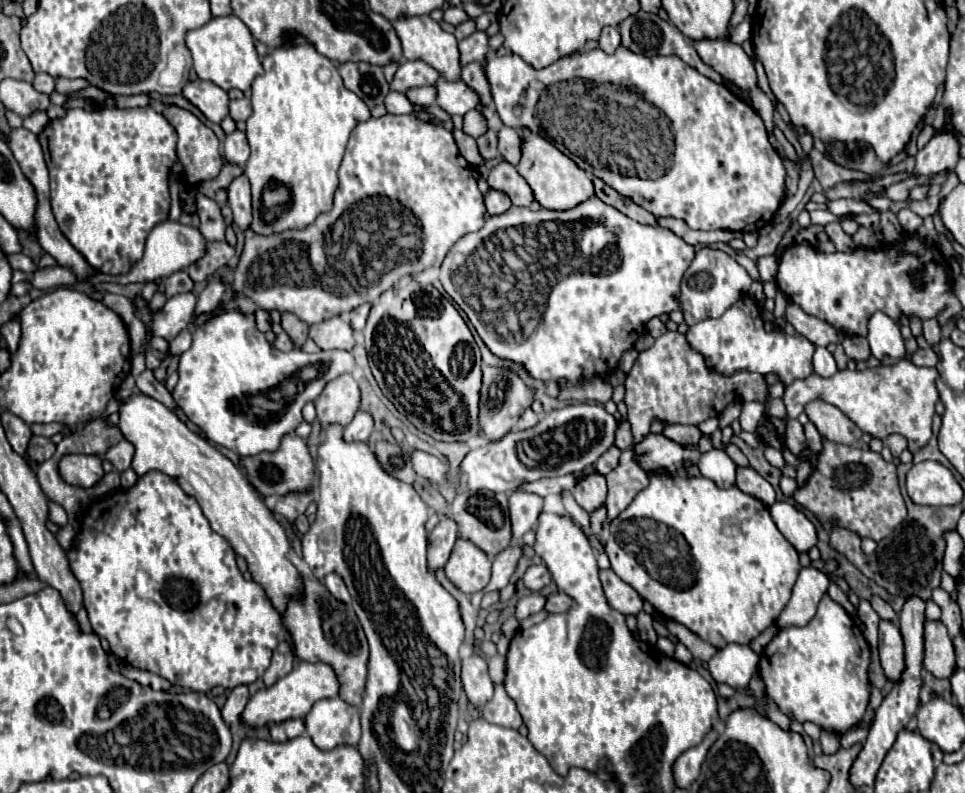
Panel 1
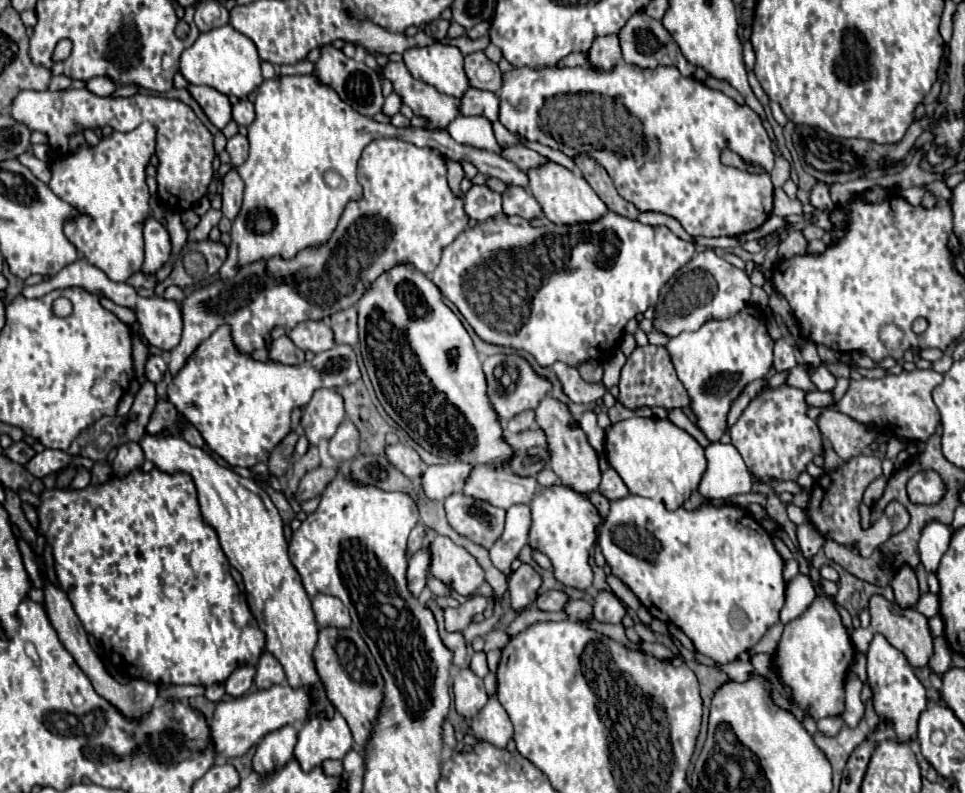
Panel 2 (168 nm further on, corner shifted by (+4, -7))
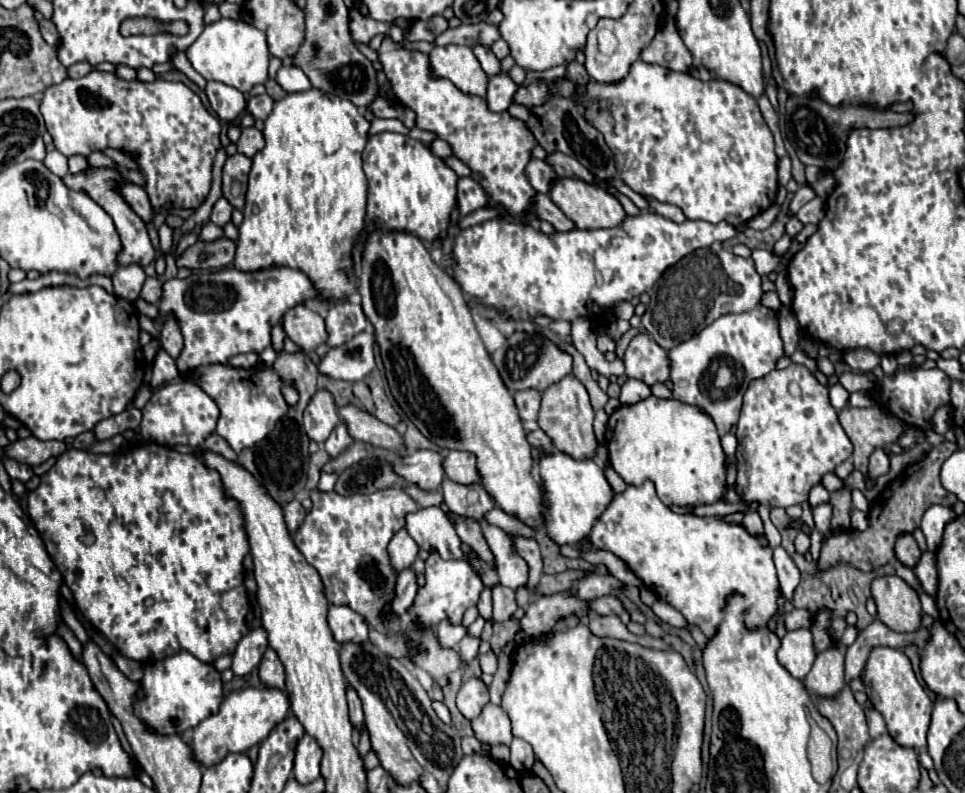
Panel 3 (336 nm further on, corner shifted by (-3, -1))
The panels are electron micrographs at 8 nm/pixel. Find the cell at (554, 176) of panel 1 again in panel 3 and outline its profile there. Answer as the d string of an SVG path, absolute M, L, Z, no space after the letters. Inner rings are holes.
M559 179L551 189L551 199L577 229L615 227L627 217L621 203L611 193L585 181Z

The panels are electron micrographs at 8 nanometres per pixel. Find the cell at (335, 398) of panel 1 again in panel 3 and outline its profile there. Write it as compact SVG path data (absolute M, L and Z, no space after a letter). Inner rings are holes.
M317 391L311 397L311 401L303 413L303 423L305 423L305 433L309 439L317 441L319 445L325 443L329 433L339 423L337 405L335 405L331 393Z

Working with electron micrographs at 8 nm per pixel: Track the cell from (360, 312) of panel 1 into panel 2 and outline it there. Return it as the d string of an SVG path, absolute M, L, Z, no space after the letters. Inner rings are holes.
M350 307L346 311L340 311L340 313L332 315L332 331L334 331L336 343L346 343L346 345L356 345L358 343L356 317L358 317L356 307Z

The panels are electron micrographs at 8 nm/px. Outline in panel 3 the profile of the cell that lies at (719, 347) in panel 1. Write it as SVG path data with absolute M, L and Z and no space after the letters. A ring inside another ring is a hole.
M759 303L747 313L723 315L689 341L679 343L675 349L669 349L667 357L671 361L669 365L673 397L677 401L701 407L713 417L719 435L725 435L739 421L741 397L749 381L767 375L771 369L775 369L777 359L783 357L777 313ZM721 365L731 369L731 383L727 387L721 387L717 383Z

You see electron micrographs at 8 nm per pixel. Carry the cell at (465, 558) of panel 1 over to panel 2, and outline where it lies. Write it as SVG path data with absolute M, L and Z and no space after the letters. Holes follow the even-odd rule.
M436 535L430 549L430 573L458 595L468 597L484 583L484 569L464 547L458 547L448 537Z

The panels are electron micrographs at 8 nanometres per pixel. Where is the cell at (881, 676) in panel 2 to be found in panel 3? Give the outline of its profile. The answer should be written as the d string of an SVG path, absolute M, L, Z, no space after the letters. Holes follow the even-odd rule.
M875 647L867 659L863 683L869 701L883 715L887 731L893 737L893 741L901 747L911 747L911 749L925 747L927 745L925 733L929 727L933 703L919 685L907 655L893 647Z

